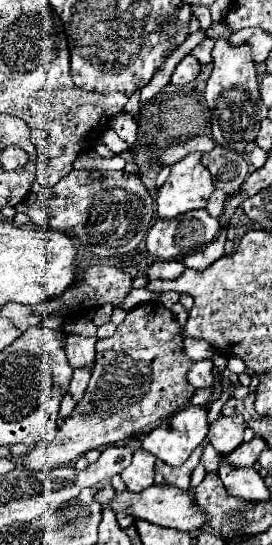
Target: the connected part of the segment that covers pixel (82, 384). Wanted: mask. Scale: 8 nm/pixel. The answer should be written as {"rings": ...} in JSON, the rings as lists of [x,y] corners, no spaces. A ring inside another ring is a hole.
{"rings":[[[78,367],[78,369],[74,369],[74,377],[72,377],[72,383],[70,383],[70,393],[72,393],[72,397],[74,397],[76,401],[78,401],[78,397],[82,397],[82,393],[86,391],[90,373],[92,373],[90,367]]]}

